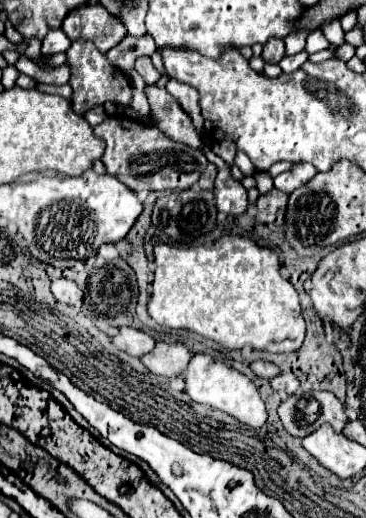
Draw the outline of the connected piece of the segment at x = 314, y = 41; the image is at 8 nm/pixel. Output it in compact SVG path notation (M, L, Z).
M319 29L313 31L313 33L307 37L307 47L305 47L307 53L315 53L315 51L321 51L321 49L327 49L327 47L329 47L329 43L327 43L325 35L323 35Z

